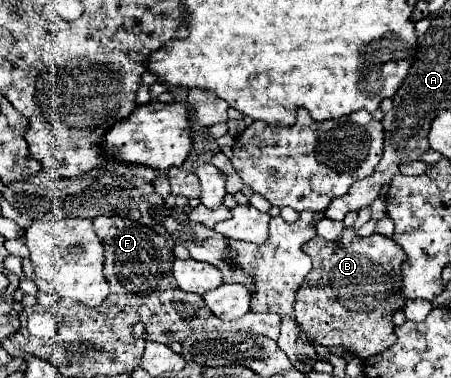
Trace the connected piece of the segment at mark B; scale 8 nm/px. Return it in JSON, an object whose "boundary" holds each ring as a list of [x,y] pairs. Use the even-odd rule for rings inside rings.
{"boundary":[[[370,206],[364,207],[358,212],[355,227],[347,227],[341,239],[327,241],[317,235],[303,245],[303,251],[313,261],[313,271],[305,277],[293,305],[297,323],[313,343],[353,349],[361,361],[395,343],[391,315],[405,305],[405,299],[401,299],[401,263],[405,259],[401,247],[397,247],[391,237],[377,233],[369,237],[355,235],[355,229],[362,227],[371,216]]]}

